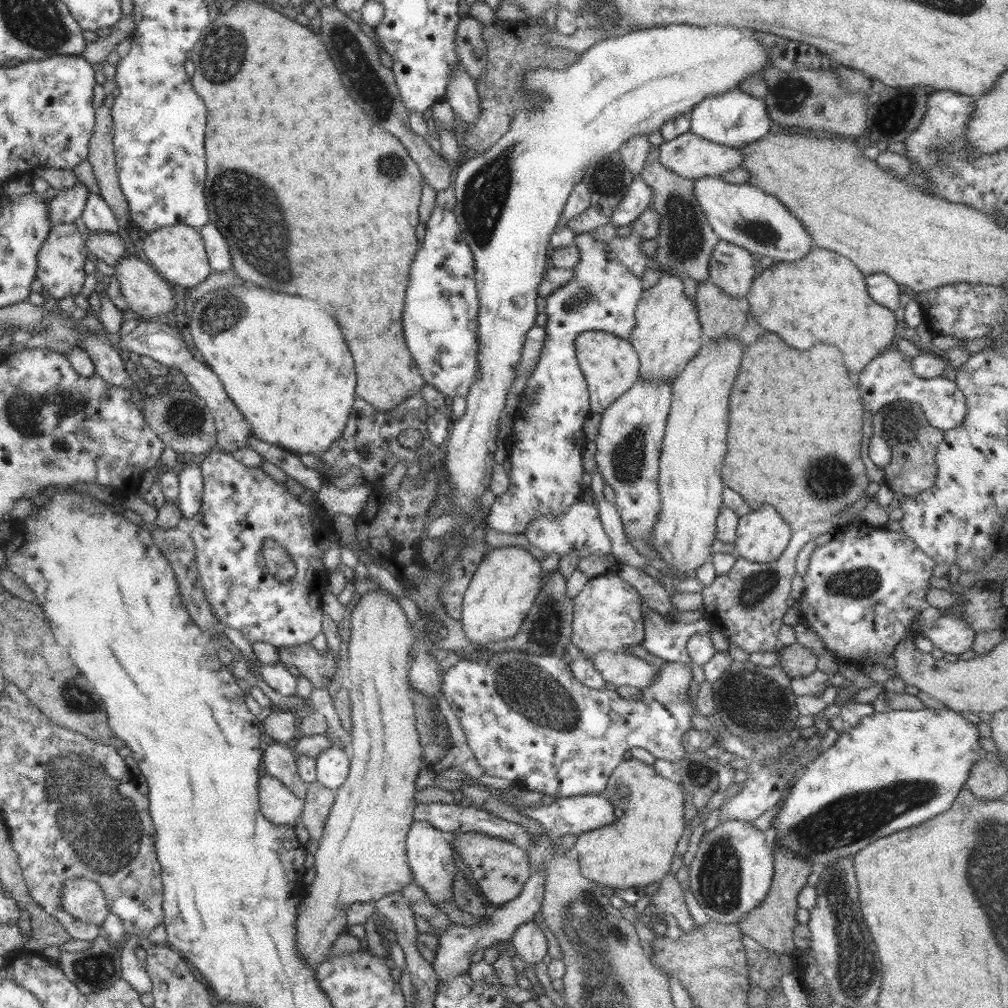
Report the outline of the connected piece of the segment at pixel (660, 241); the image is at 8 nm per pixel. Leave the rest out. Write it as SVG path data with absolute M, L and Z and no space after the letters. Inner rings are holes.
M652 146L642 172L638 176L648 188L653 190L653 201L650 207L660 217L660 234L654 238L658 246L654 255L659 264L656 268L662 273L674 273L681 280L692 278L696 280L698 286L709 277L708 263L720 238L713 231L705 212L696 202L693 193L694 180L683 178L667 170L659 161L659 153L659 148Z

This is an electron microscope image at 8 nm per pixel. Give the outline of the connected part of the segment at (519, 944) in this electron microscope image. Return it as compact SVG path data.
M534 920L521 924L511 936L512 946L516 948L517 961L521 966L538 968L548 960L546 937L542 926Z

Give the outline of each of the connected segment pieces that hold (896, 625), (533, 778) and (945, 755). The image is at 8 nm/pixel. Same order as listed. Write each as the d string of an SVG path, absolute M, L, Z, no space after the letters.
M861 521L849 523L833 531L832 539L825 545L816 546L810 555L808 569L803 576L805 588L798 601L802 625L814 631L839 662L860 663L875 654L890 658L900 640L914 639L918 631L926 632L938 618L943 617L943 610L926 602L935 566L935 562L902 530L894 532Z
M498 652L493 653L492 658L488 662L476 662L476 660L460 660L454 666L445 671L442 678L442 692L446 702L450 704L452 712L458 716L468 746L472 750L478 764L484 768L484 772L492 777L495 777L500 783L504 780L511 780L516 786L526 790L535 790L555 797L569 797L576 795L600 795L605 790L609 776L613 773L623 760L624 752L628 752L631 748L645 748L652 753L657 759L669 760L673 763L679 763L680 759L686 754L686 749L683 747L684 734L692 728L692 716L694 714L691 707L691 699L688 695L688 687L692 682L692 671L687 664L682 662L670 662L664 668L657 671L655 681L645 689L642 689L641 699L626 699L618 691L606 689L590 688L582 682L578 681L569 666L558 656L536 656L524 652Z
M922 709L922 710L886 710L885 712L875 712L870 716L863 716L857 726L847 727L847 729L838 736L836 742L826 750L810 761L804 773L794 782L788 796L784 800L784 805L779 810L776 819L773 821L770 832L767 832L769 845L778 845L785 849L790 849L804 860L807 860L811 867L817 869L821 866L829 865L833 860L840 857L853 856L855 852L862 850L867 844L888 836L893 832L898 832L924 820L930 820L936 814L946 812L958 796L962 788L965 788L972 767L983 757L983 750L980 747L980 734L977 725L973 725L967 719L964 719L960 713L952 709Z

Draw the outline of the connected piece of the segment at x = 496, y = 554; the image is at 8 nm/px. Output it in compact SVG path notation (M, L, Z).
M519 546L493 548L480 561L463 597L461 627L464 636L476 645L514 638L526 619L540 587L543 569L529 551Z

